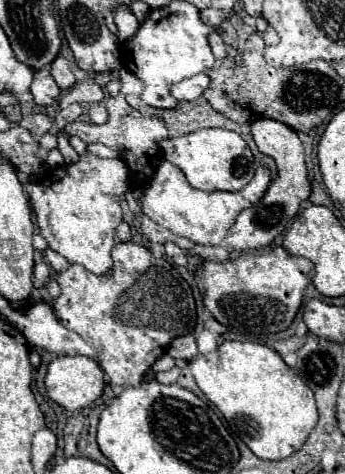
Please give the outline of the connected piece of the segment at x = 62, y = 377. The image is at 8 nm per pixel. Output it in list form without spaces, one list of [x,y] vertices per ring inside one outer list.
[[[57,356],[49,368],[47,368],[47,376],[45,376],[45,388],[51,400],[55,400],[59,406],[63,406],[68,411],[81,411],[90,407],[95,402],[105,386],[103,380],[103,370],[101,366],[87,356]]]

